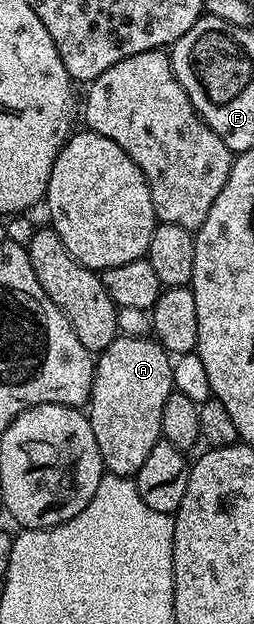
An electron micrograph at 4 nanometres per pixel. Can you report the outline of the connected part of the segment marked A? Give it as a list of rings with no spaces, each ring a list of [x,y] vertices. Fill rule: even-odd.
[[[119,334],[97,356],[94,365],[94,387],[88,400],[88,418],[92,433],[96,433],[96,445],[100,445],[102,466],[111,475],[137,476],[140,465],[148,457],[152,445],[162,438],[160,413],[164,413],[164,401],[174,390],[174,365],[172,356],[161,343],[153,338],[141,339],[138,335]]]

